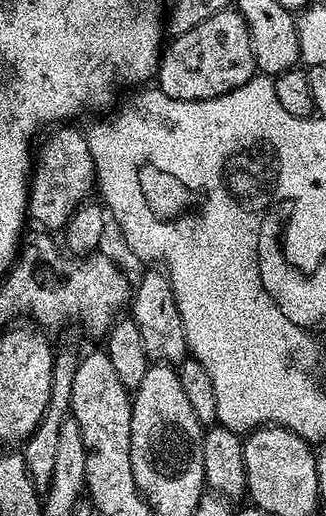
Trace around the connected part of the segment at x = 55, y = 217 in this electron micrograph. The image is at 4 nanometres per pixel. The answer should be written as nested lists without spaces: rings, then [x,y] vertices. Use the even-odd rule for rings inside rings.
[[[61,124],[56,128],[50,129],[44,135],[45,143],[38,145],[35,150],[35,158],[31,177],[29,180],[29,204],[27,214],[30,219],[33,218],[38,222],[38,227],[44,228],[49,232],[57,232],[64,228],[69,218],[75,211],[87,202],[89,193],[94,193],[95,190],[95,175],[93,173],[93,157],[89,151],[89,145],[85,139],[84,133],[79,129],[76,130],[76,125]]]

